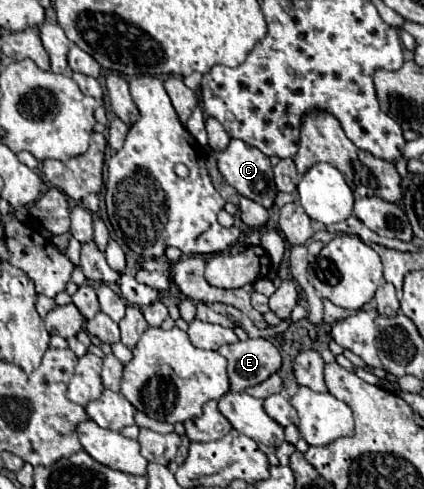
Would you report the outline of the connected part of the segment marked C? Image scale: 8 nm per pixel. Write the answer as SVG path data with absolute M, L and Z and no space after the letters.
M231 139L229 147L225 151L213 151L213 149L207 149L207 151L209 151L209 155L213 155L217 159L217 167L219 167L219 173L223 175L223 179L231 187L235 187L241 195L261 203L265 209L269 209L275 203L277 189L273 183L273 167L269 163L269 157L263 155L257 147L251 147L251 145L243 143L241 139Z

